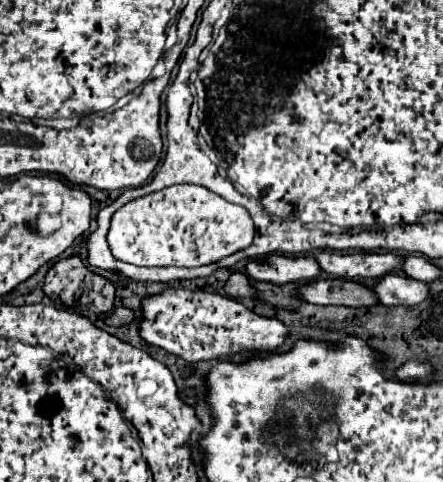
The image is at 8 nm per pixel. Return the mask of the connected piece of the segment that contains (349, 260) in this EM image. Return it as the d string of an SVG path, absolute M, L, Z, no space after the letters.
M319 252L315 254L319 266L341 278L373 278L379 280L385 274L401 272L403 270L403 256L401 254L331 254Z

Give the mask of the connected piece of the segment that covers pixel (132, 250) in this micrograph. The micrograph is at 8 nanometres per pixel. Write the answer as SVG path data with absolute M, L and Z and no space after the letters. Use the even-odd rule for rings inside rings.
M175 184L119 208L113 214L107 240L113 256L117 260L123 258L129 264L197 268L245 250L251 246L253 236L255 226L245 208L219 198L213 192L205 192L203 186ZM135 228L137 232L133 234Z

